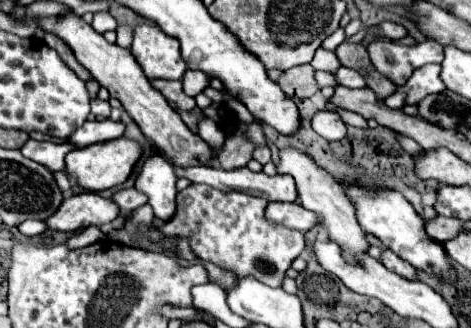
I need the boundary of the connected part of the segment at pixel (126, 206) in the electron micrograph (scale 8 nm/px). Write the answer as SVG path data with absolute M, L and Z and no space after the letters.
M123 188L113 194L113 200L121 210L137 210L139 206L147 204L147 196L137 188Z

